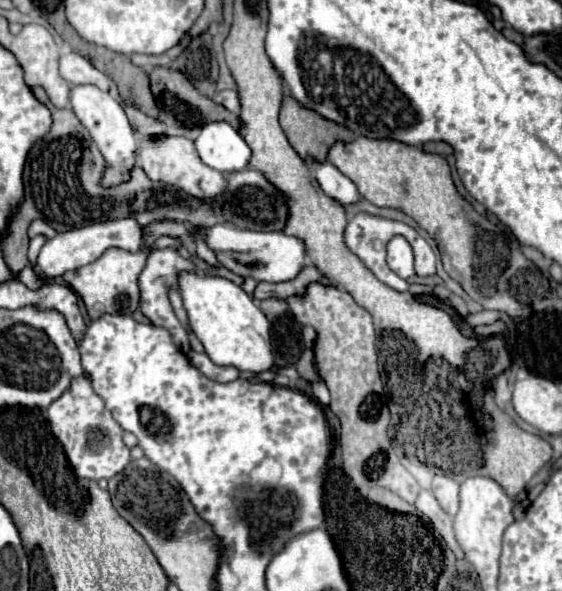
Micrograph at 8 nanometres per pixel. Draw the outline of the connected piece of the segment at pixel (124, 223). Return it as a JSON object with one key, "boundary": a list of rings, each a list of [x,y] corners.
{"boundary":[[[133,217],[93,223],[93,225],[87,225],[87,227],[81,227],[81,229],[57,233],[53,239],[49,239],[39,253],[35,271],[41,273],[43,277],[49,277],[49,279],[61,277],[65,271],[79,269],[83,265],[93,263],[95,259],[99,259],[111,247],[119,247],[119,249],[125,249],[125,251],[139,251],[141,243],[143,243],[143,227]]]}

